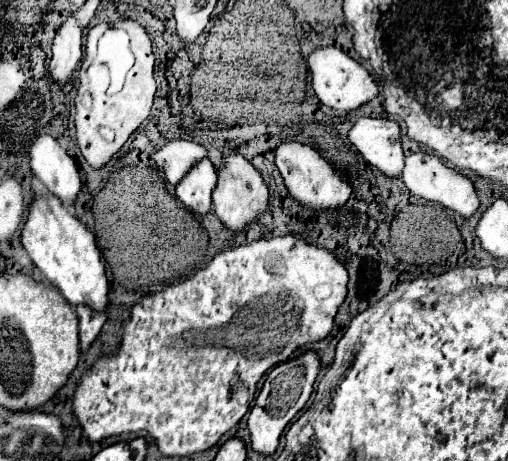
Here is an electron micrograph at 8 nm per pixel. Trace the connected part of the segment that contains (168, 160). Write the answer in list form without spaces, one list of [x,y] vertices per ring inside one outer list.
[[[170,140],[166,146],[152,152],[150,158],[164,172],[170,184],[178,184],[198,160],[206,158],[206,148],[190,140]]]

